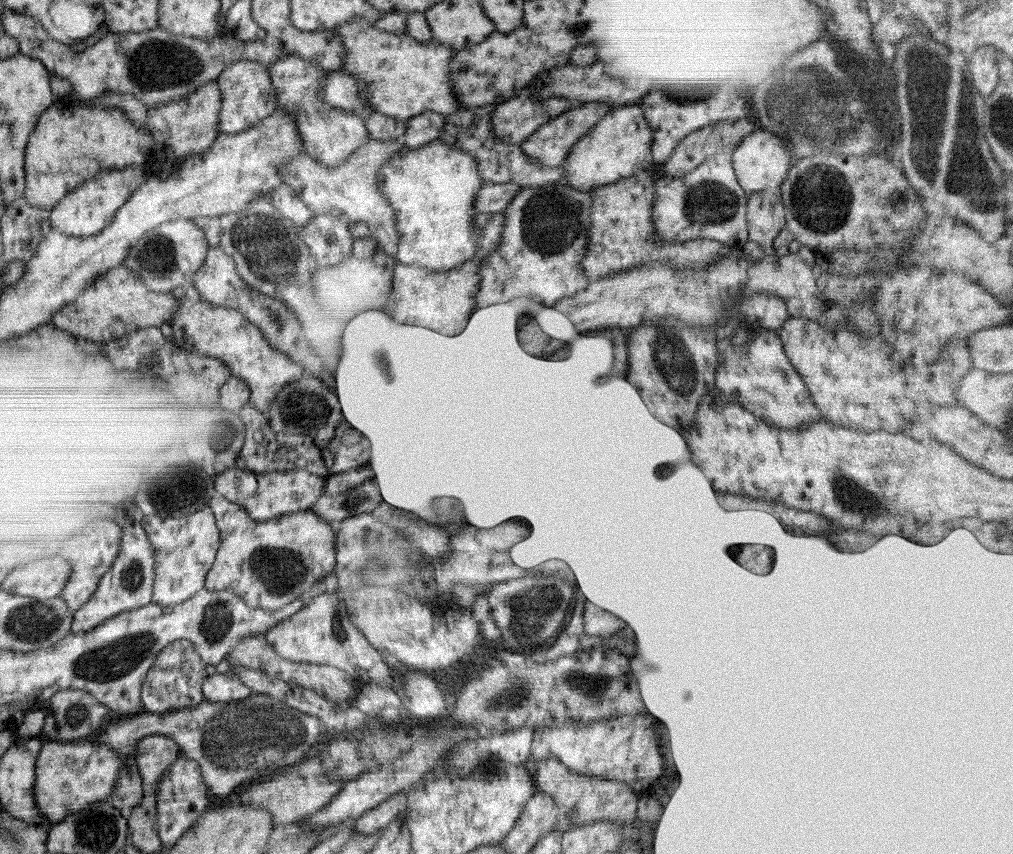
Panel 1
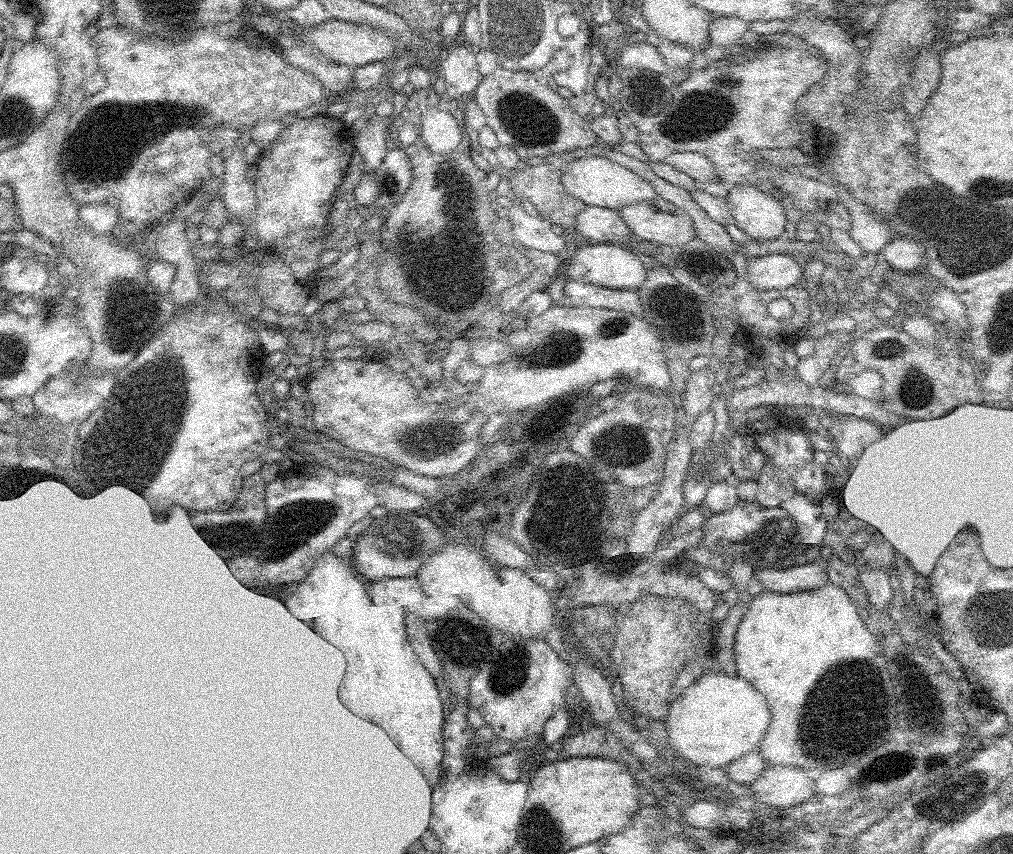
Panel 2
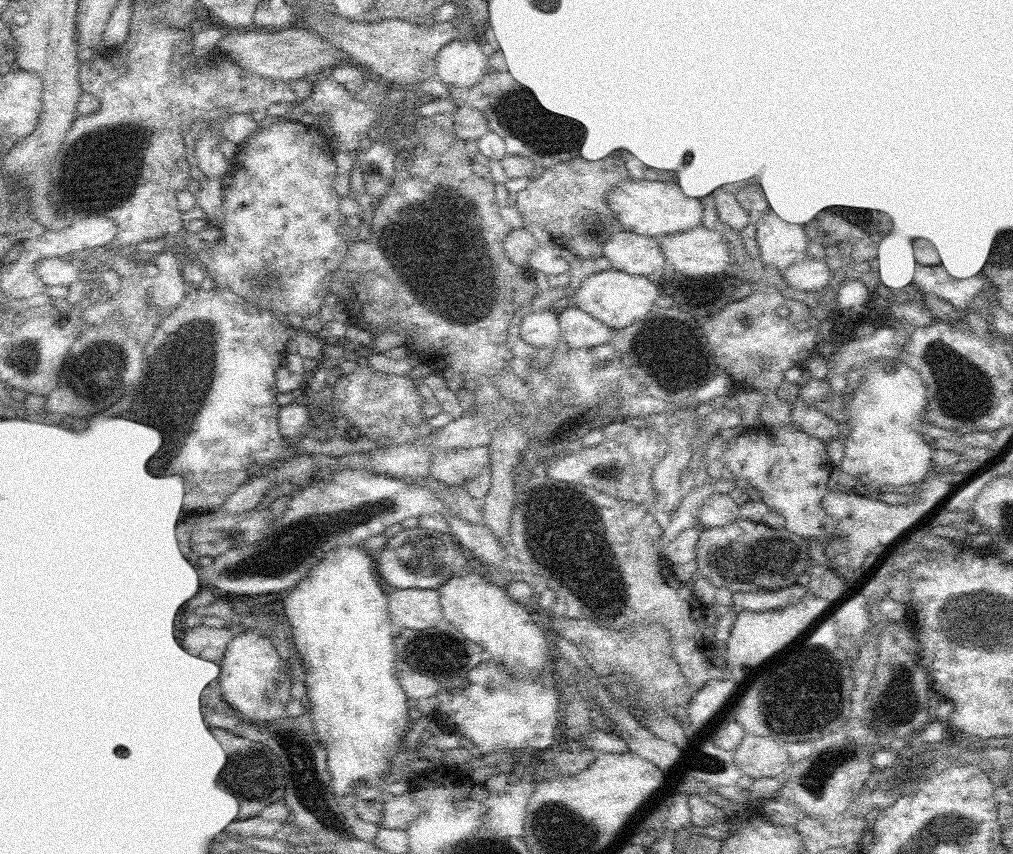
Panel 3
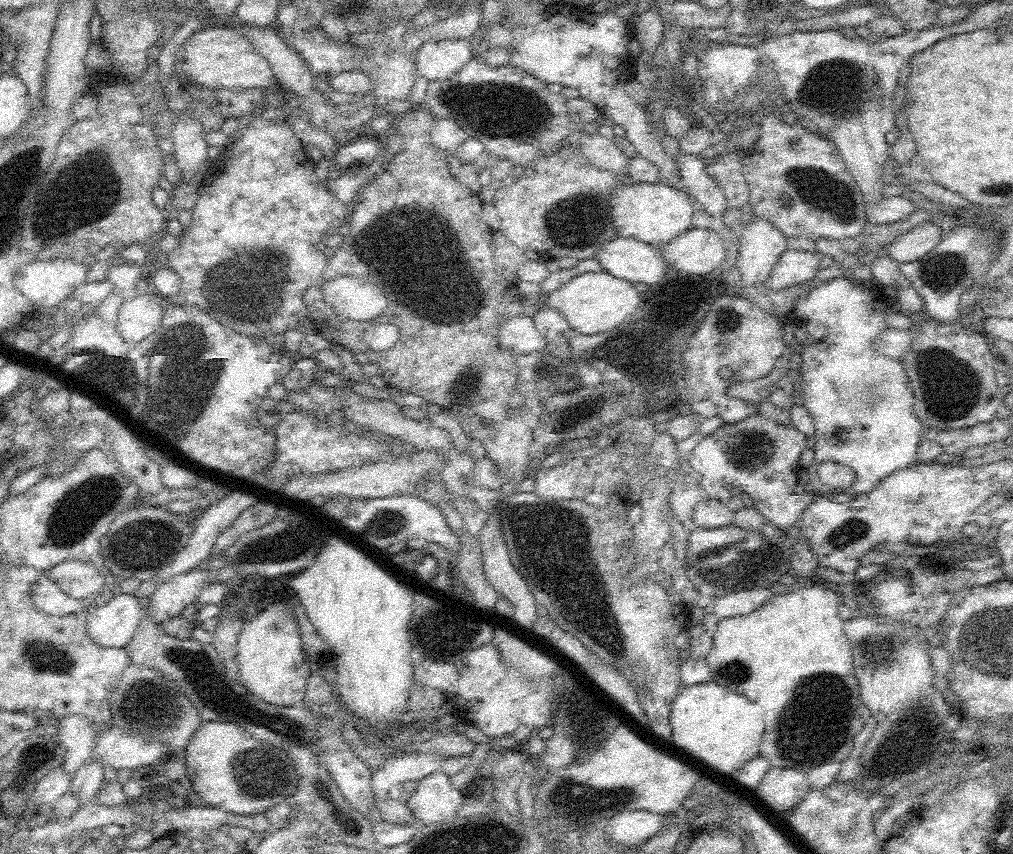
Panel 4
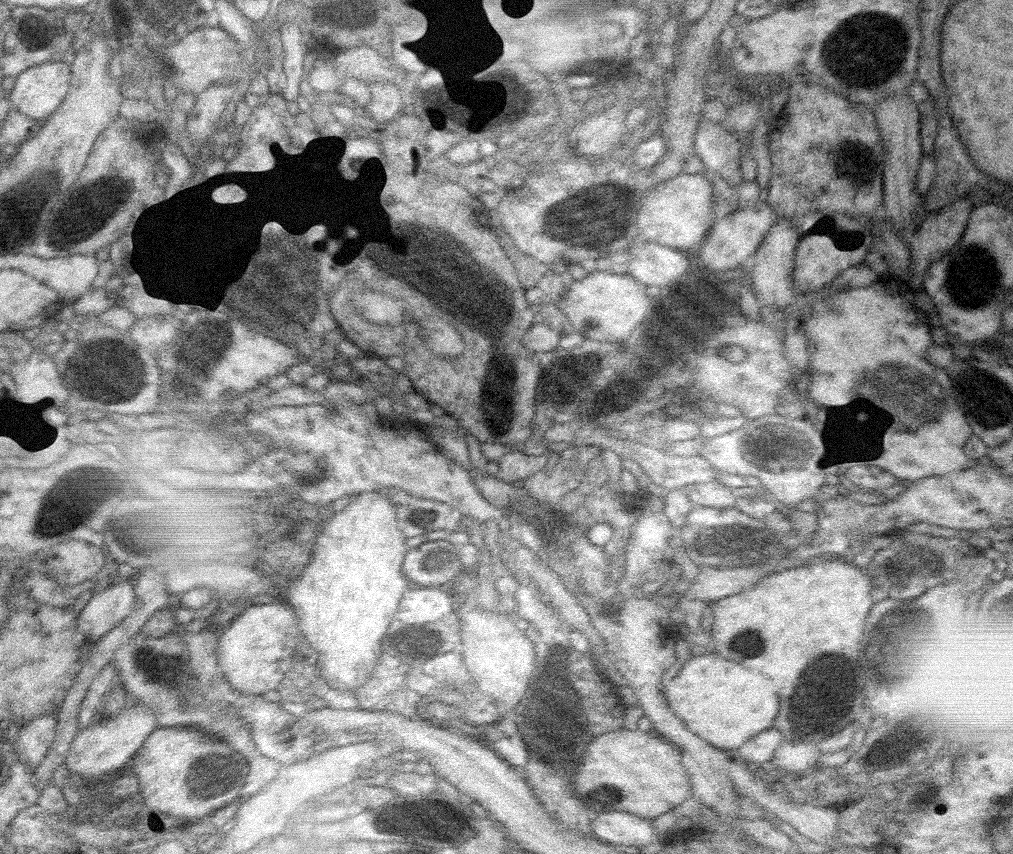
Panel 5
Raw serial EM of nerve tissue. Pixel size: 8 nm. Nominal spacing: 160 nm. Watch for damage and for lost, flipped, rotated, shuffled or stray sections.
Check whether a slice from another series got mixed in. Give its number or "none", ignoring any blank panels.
1

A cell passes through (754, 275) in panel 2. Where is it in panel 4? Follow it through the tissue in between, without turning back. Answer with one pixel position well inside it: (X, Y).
(796, 267)

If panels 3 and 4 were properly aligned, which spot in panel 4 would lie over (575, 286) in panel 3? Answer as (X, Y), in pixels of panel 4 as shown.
(554, 287)

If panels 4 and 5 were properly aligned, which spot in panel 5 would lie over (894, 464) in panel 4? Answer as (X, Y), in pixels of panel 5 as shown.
(935, 462)

